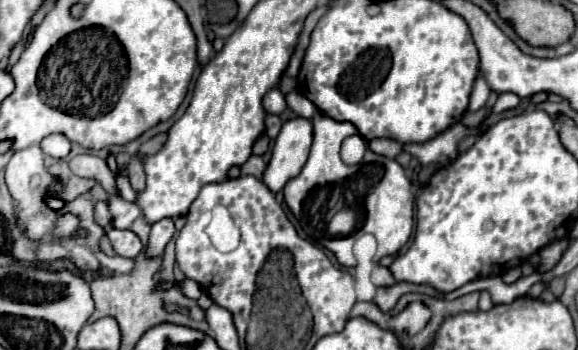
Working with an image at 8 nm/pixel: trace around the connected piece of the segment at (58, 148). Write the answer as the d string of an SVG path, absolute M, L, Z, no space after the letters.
M53 134L43 140L43 152L53 158L67 158L71 152L71 142L63 134Z

